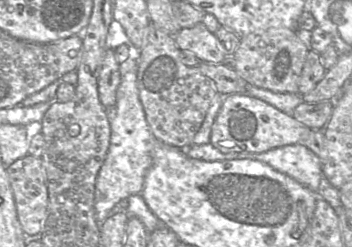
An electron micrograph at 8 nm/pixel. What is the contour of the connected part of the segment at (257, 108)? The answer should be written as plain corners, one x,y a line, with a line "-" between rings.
247,94
227,95
212,124
210,144
222,153
261,153
273,148
301,143
310,129
267,102

